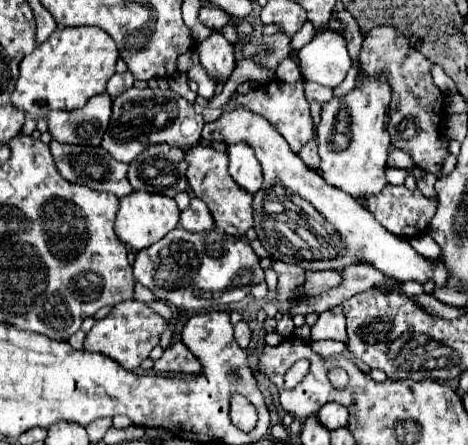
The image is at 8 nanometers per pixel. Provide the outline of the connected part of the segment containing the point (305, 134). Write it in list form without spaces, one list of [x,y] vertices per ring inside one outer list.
[[[273,80],[265,86],[253,88],[247,94],[235,92],[231,96],[229,106],[235,106],[235,104],[243,104],[245,108],[249,108],[253,112],[263,114],[285,136],[285,140],[289,142],[293,152],[299,152],[301,146],[313,138],[313,118],[311,118],[311,112],[309,112],[309,102],[307,102],[305,92],[303,92],[303,82],[287,84],[287,82],[281,82],[281,80]]]

